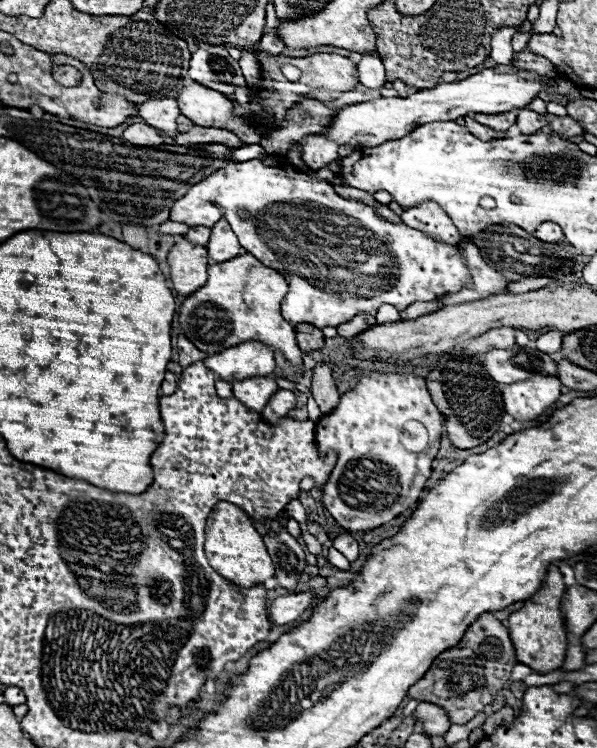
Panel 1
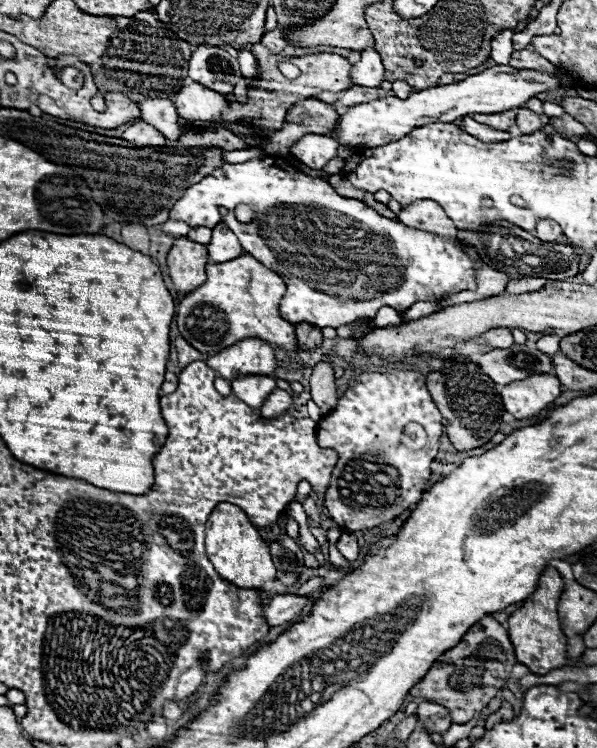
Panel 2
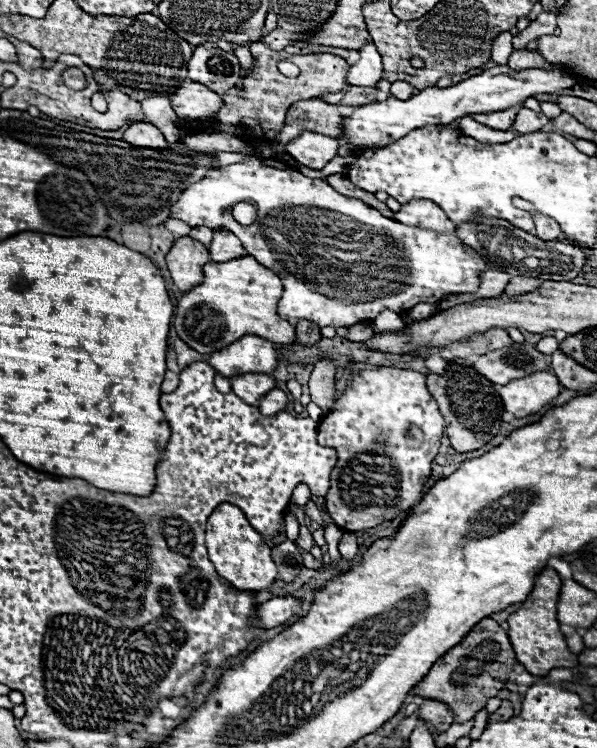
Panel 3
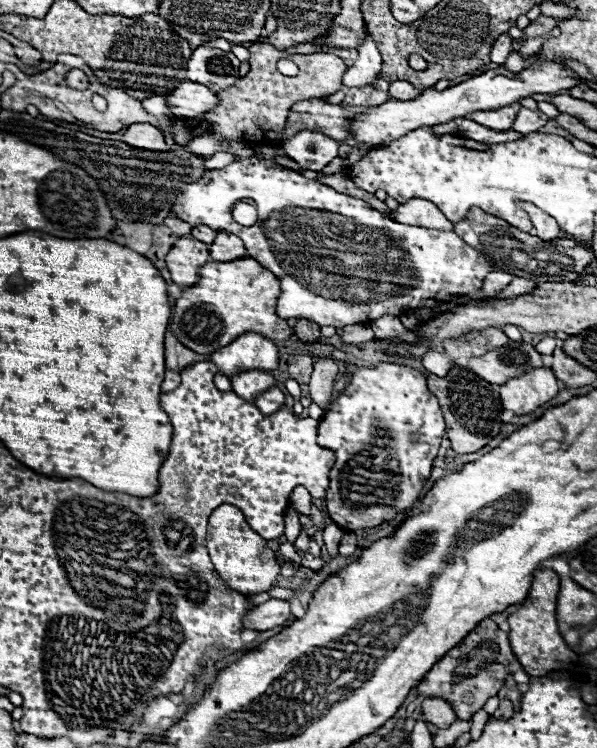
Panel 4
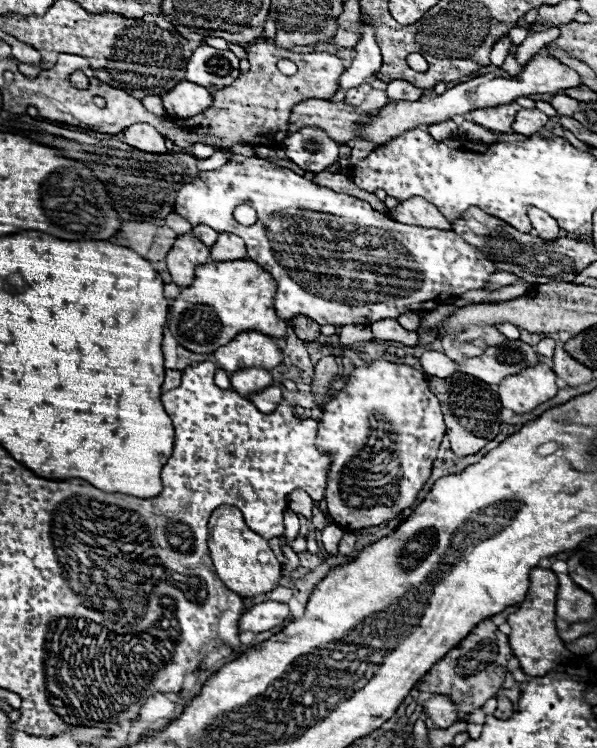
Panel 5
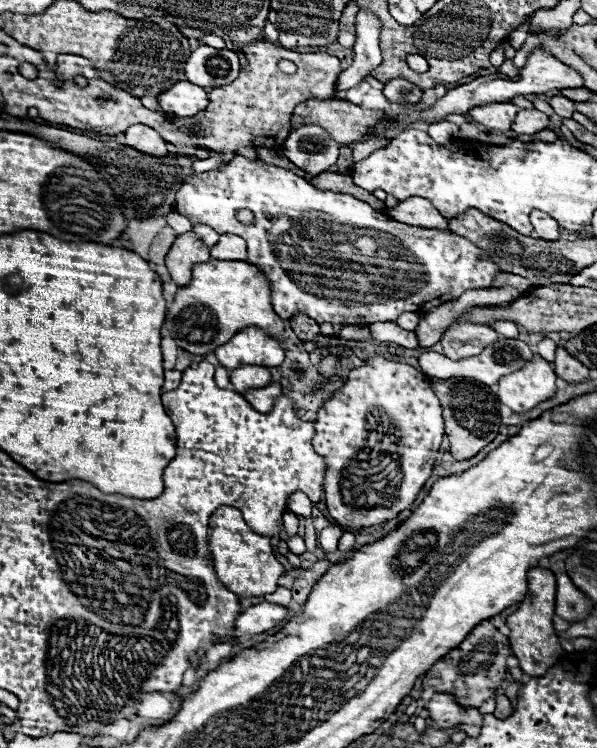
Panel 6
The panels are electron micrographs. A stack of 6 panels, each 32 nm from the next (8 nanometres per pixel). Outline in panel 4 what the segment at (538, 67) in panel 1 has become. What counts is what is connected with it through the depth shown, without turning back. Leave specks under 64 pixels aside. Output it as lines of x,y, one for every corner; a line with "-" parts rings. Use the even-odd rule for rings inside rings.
512,52
502,66
504,66
506,70
510,70
512,74
518,74
518,72
522,72
524,68
528,68
528,66
530,66
532,62
536,62
536,60
538,60
538,56
530,56
528,60
522,60
518,52

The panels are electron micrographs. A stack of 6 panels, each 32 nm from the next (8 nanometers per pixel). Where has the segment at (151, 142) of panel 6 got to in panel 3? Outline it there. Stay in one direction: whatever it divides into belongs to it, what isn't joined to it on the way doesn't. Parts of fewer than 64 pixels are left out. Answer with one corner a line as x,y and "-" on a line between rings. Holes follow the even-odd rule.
134,122
128,126
128,130
122,136
124,142
136,146
136,148
152,148
152,150
162,150
166,148
166,140
162,132
148,124
148,122

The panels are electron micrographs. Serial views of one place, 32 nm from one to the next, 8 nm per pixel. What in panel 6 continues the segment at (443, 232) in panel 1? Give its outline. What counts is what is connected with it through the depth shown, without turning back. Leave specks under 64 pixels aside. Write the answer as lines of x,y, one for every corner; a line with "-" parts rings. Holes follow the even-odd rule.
418,196
402,200
394,208
388,208
388,216
410,226
448,228
446,218
440,216
440,212
436,212
436,208
428,200
418,198

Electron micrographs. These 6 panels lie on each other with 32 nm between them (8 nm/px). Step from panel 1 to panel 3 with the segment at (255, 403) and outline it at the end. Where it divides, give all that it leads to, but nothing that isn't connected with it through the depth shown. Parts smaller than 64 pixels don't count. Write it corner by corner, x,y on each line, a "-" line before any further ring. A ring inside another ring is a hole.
248,372
248,376
236,376
236,380
232,380
232,392
252,406
256,406
258,400
274,386
276,386
276,380
270,374
264,376
258,372

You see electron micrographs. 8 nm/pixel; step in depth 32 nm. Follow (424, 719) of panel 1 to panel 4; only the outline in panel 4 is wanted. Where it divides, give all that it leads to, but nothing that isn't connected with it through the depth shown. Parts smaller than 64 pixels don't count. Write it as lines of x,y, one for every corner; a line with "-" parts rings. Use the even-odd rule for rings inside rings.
426,698
422,702
422,714
426,718
426,722
430,722
432,726
444,730
448,728
452,722
456,722
456,714
454,708
440,698

